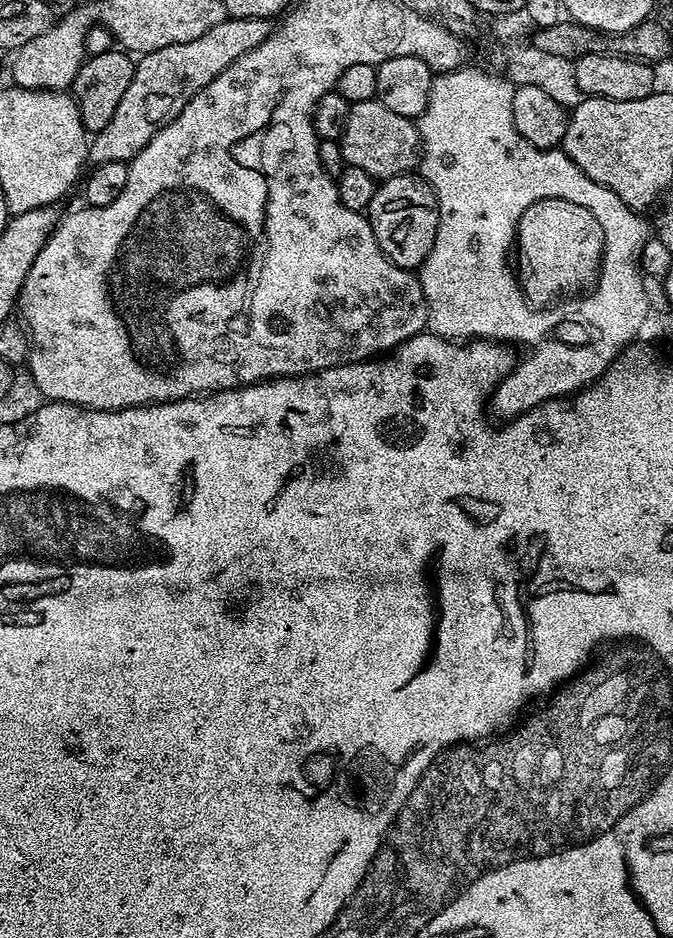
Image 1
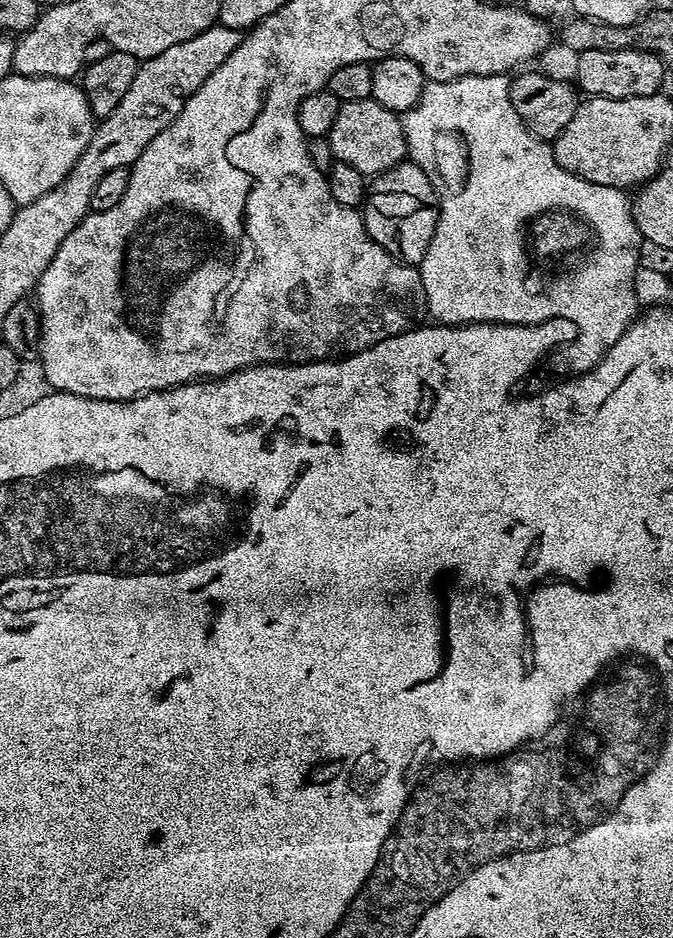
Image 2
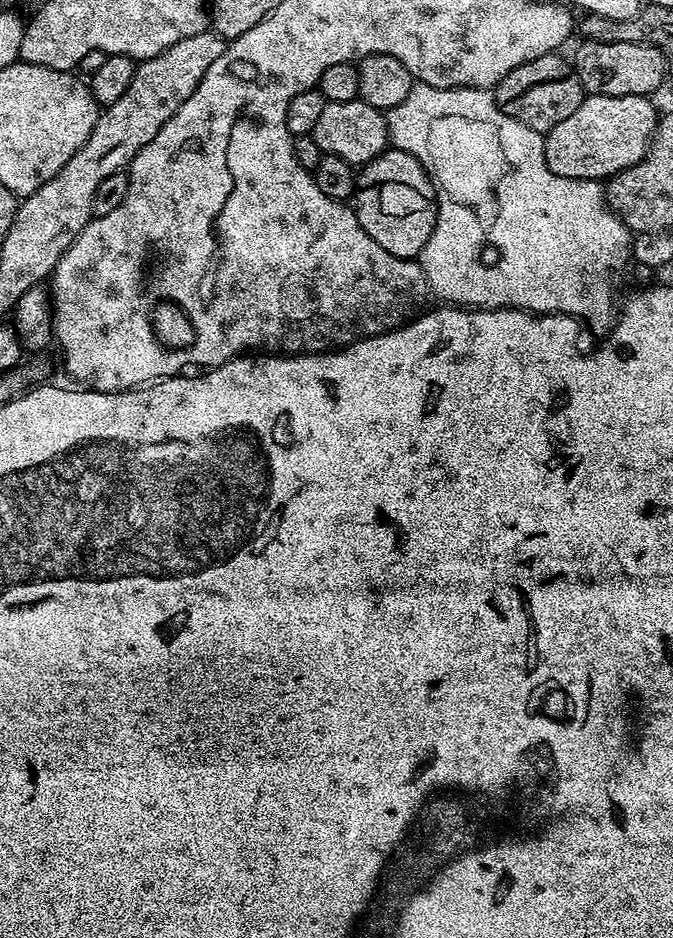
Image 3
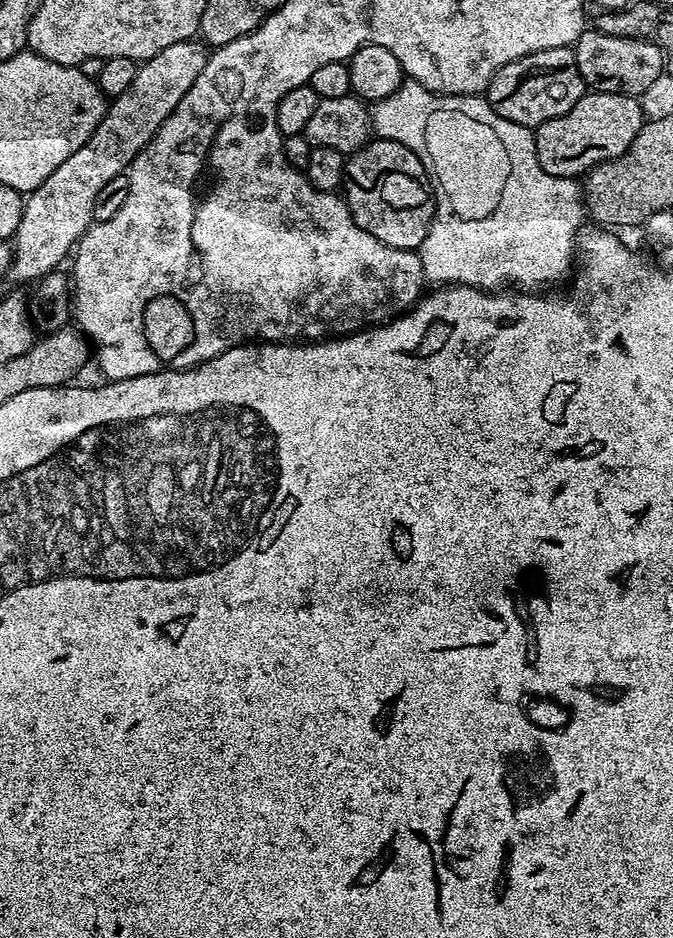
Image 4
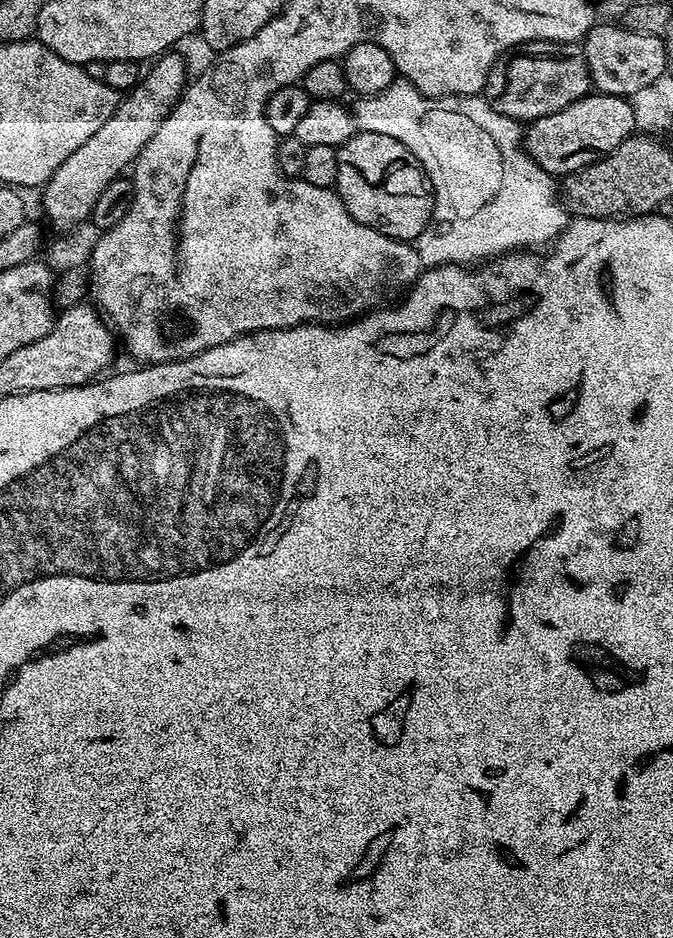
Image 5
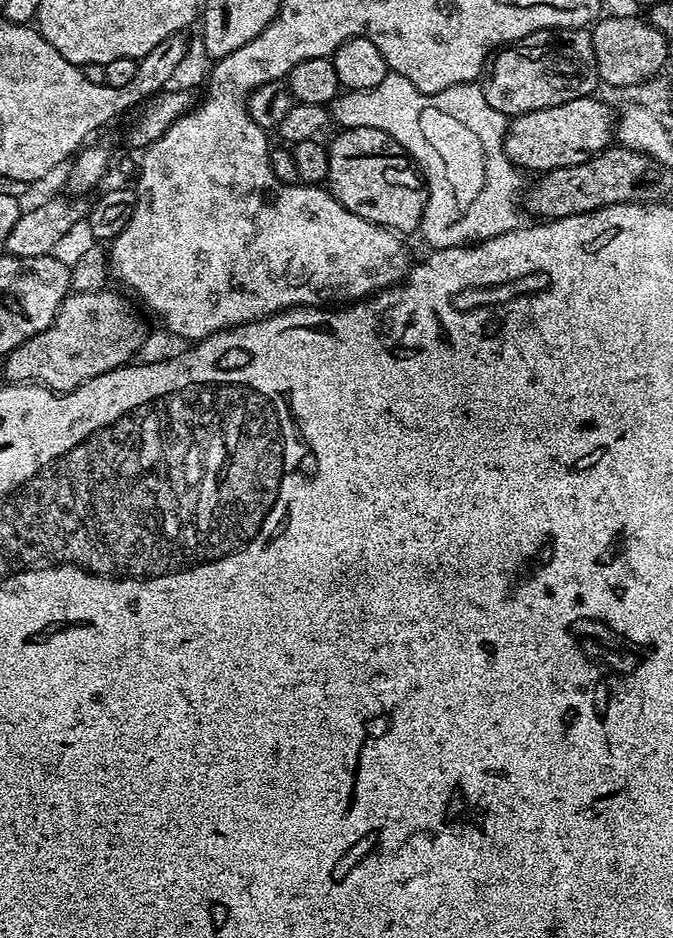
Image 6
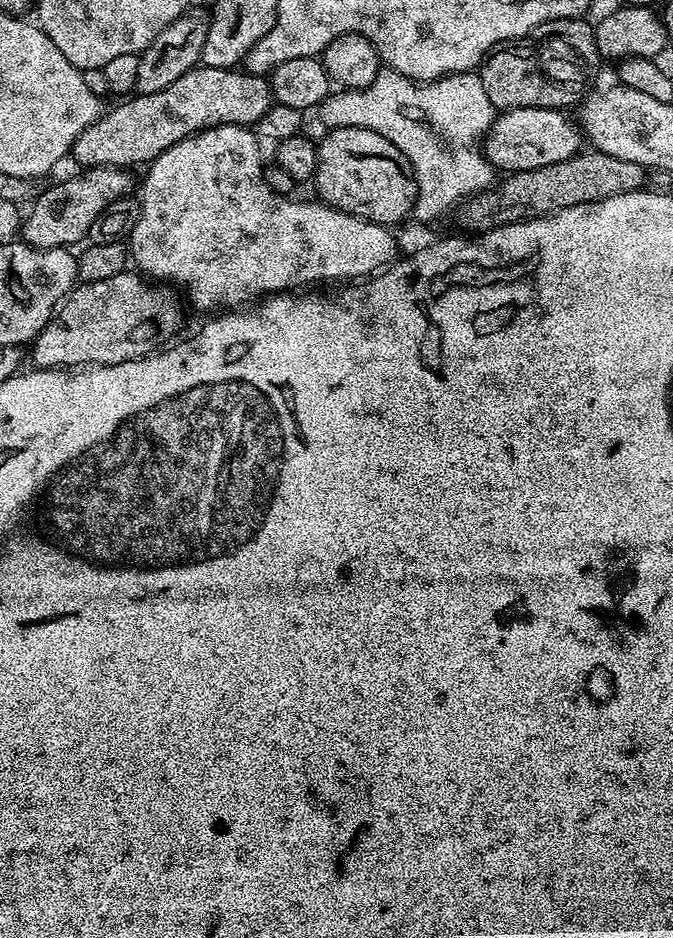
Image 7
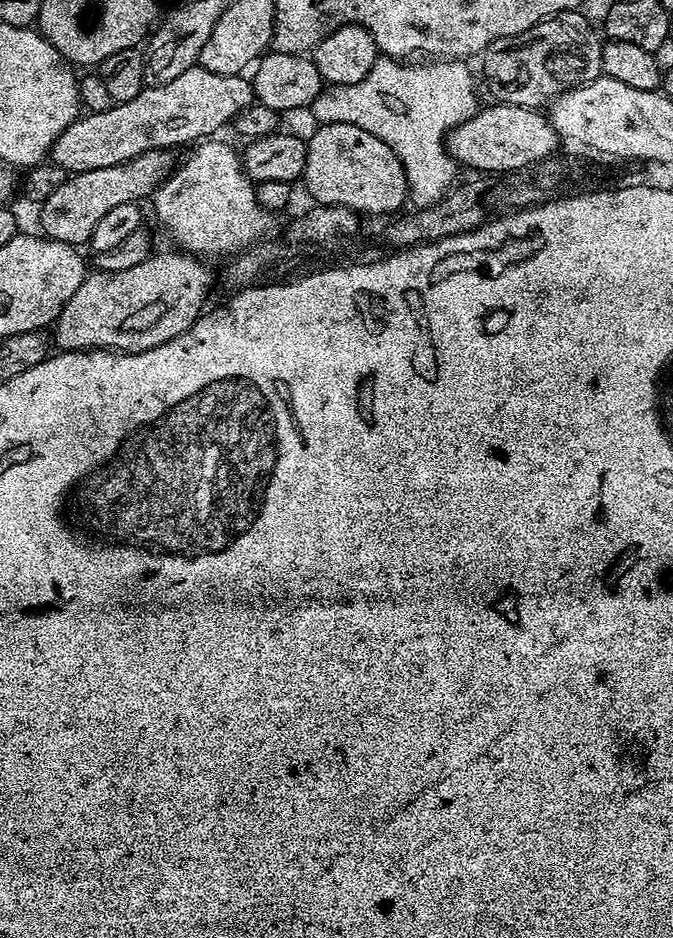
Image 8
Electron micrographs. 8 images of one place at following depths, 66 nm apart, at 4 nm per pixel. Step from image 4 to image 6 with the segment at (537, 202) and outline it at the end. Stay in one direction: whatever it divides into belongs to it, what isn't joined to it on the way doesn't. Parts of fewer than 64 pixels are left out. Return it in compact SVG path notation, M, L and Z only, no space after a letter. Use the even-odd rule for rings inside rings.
M389 71L386 78L382 78L382 82L378 82L378 86L374 86L370 90L358 90L357 92L341 91L336 99L330 105L330 120L333 125L345 128L369 128L370 130L382 130L386 134L390 134L390 138L394 138L394 142L398 142L398 146L402 146L402 150L406 150L411 156L413 164L422 173L423 183L428 189L428 201L424 207L424 213L420 219L418 229L419 235L424 235L424 240L429 245L429 249L437 248L463 248L471 246L481 240L489 240L503 232L509 232L515 228L521 227L520 212L522 213L522 189L525 187L521 169L512 163L512 159L506 154L504 149L504 135L510 127L509 117L503 116L498 110L494 110L494 106L490 106L490 102L486 102L486 94L483 87L479 83L459 84L458 86L450 86L450 90L442 90L438 94L422 94L410 82L410 78L402 78L402 74Z

